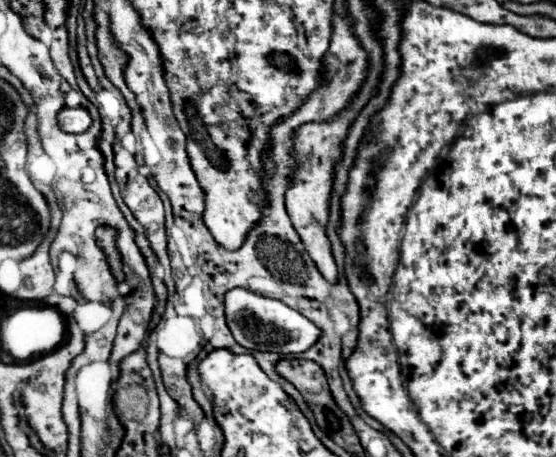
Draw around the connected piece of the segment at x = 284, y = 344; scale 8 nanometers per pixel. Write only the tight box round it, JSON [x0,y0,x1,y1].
[225,288,321,356]

